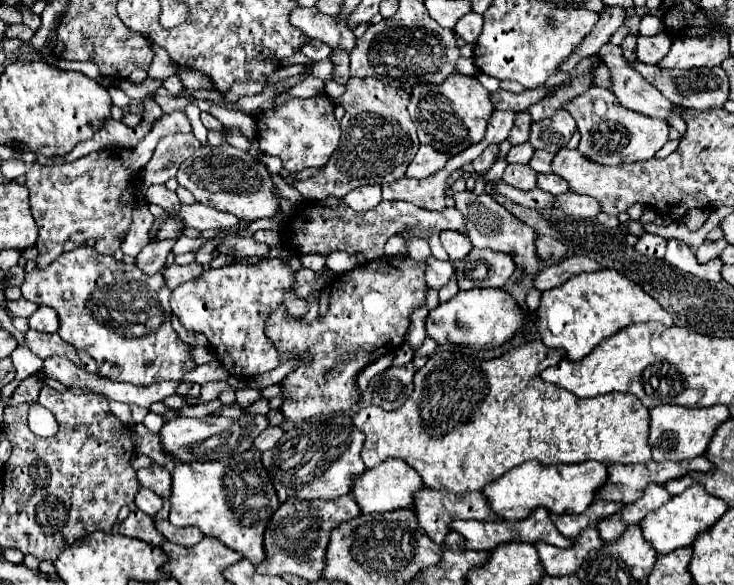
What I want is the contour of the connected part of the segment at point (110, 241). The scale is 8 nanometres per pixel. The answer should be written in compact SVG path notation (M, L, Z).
M185 112L165 114L157 124L153 124L145 140L131 150L105 148L61 166L41 166L41 164L27 164L21 160L3 160L1 172L5 178L17 178L21 174L27 176L25 186L29 188L33 218L39 226L37 268L47 268L59 254L85 244L85 240L89 238L97 240L95 250L99 254L111 256L121 244L119 236L129 230L131 212L133 212L133 204L123 208L119 204L119 196L127 188L135 190L137 176L141 168L145 168L145 164L151 160L157 142L165 134L175 134L175 132L183 132L183 134L191 132L191 122Z

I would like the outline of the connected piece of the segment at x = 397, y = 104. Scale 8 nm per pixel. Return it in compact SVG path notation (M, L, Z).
M349 78L339 104L347 110L341 120L341 142L349 146L349 156L335 152L319 172L307 180L297 180L295 188L307 200L325 200L327 196L343 198L347 192L365 184L389 184L405 178L409 162L419 150L417 128L407 112L409 94L387 86L375 78Z

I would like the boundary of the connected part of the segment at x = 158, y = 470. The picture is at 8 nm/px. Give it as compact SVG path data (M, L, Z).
M151 466L137 470L137 480L143 488L153 490L161 498L169 498L171 492L171 472L163 466Z

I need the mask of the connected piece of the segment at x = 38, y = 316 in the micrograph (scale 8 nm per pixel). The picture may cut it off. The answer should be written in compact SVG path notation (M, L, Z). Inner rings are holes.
M39 306L35 314L29 316L29 328L39 332L57 332L59 330L59 318L53 308Z

